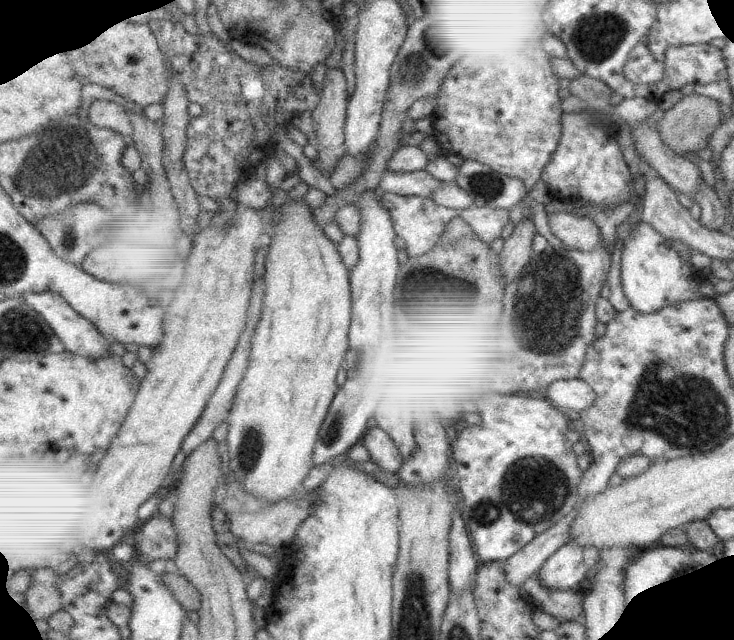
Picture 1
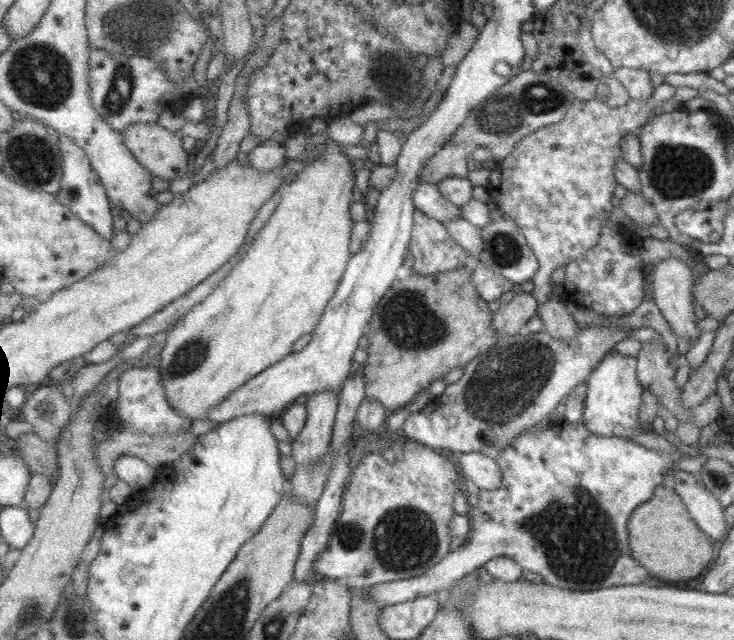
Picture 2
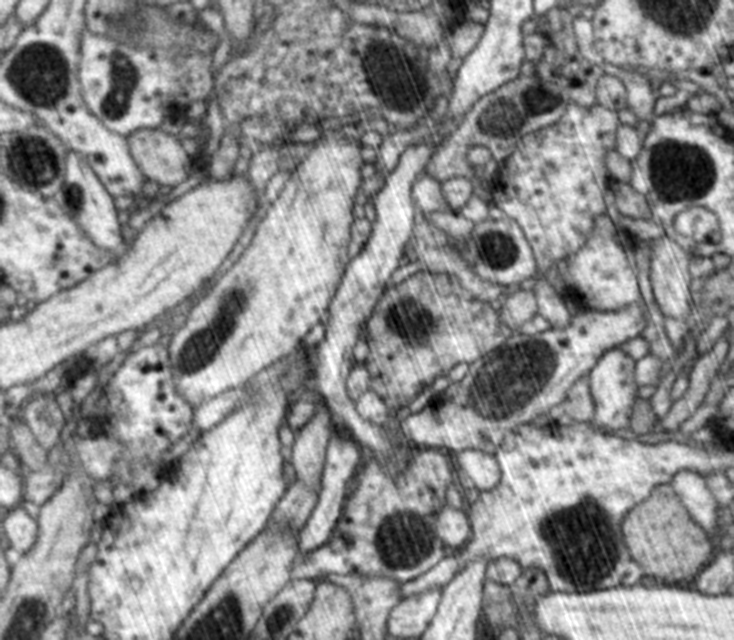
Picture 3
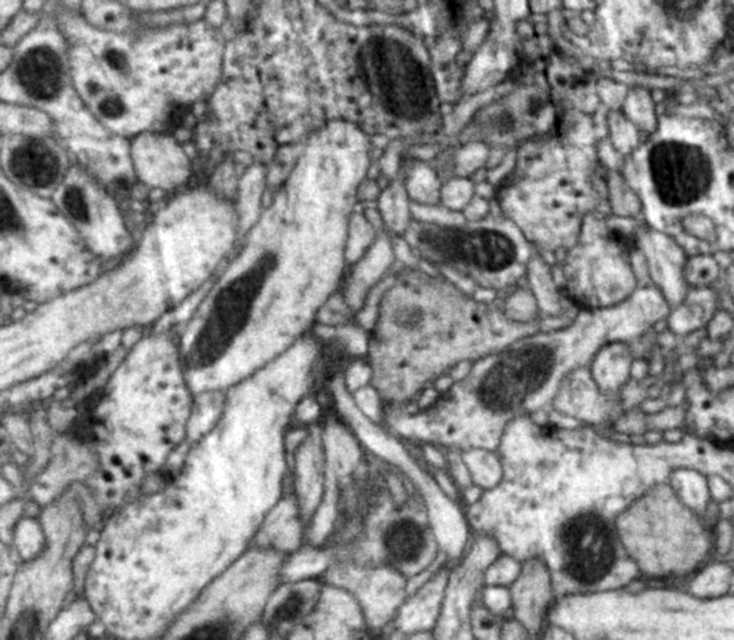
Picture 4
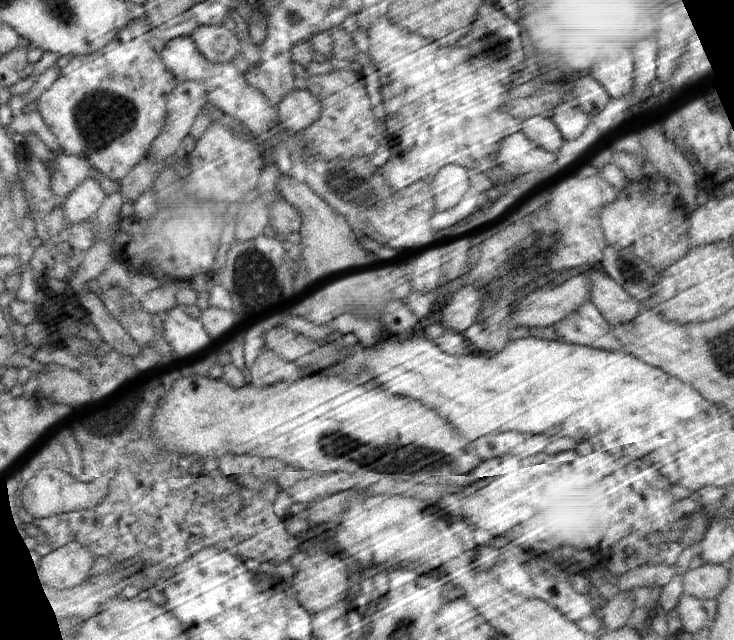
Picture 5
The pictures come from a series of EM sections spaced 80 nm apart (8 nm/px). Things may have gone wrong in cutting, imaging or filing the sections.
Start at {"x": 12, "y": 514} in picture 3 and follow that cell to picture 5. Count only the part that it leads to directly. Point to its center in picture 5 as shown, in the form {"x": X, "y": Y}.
{"x": 722, "y": 540}

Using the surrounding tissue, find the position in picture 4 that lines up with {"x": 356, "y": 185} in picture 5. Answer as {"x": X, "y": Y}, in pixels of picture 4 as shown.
{"x": 521, "y": 380}

